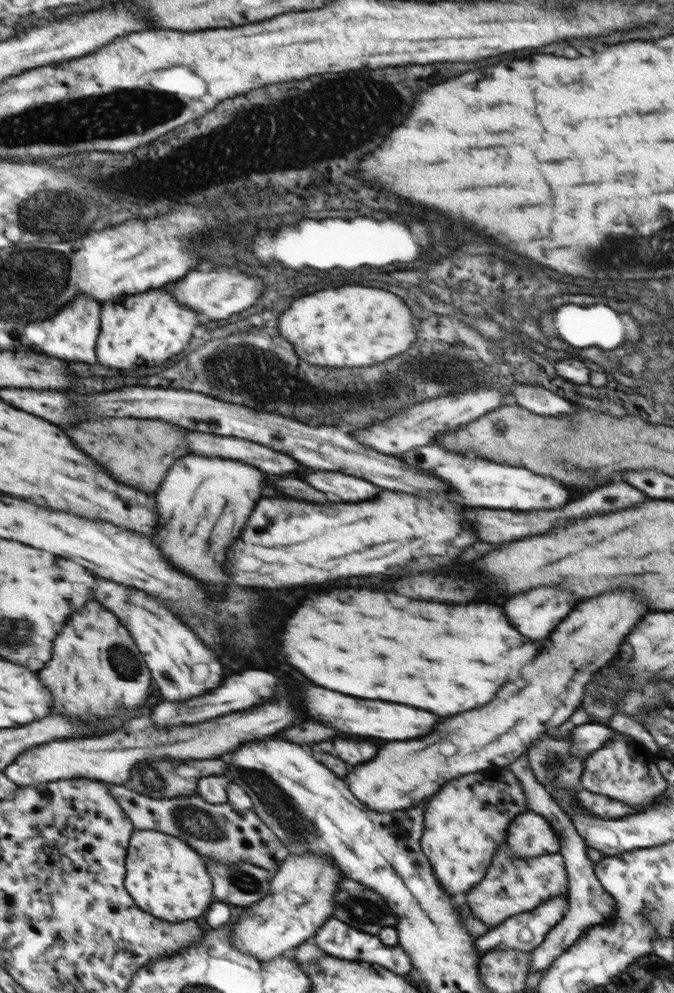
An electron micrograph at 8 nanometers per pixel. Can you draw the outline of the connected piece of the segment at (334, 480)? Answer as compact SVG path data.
M315 470L315 472L307 472L301 474L301 480L315 486L321 492L327 494L337 494L347 502L357 502L357 500L369 500L373 498L379 488L375 488L373 484L361 480L361 478L353 478L341 472L323 472L323 470Z

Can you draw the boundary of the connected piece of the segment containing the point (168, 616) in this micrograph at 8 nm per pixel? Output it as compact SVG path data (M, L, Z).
M99 576L97 589L93 589L93 594L95 601L111 610L125 628L128 628L140 651L145 652L146 663L149 668L153 668L153 676L163 692L163 700L183 703L183 700L201 696L223 682L223 664L217 660L215 652L205 646L205 642L191 627L183 624L169 608L157 602L152 595Z

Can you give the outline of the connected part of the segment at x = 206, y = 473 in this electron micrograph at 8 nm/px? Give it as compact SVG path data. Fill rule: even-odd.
M193 453L176 460L161 490L156 492L161 504L161 508L156 508L165 516L165 528L157 532L161 536L159 540L154 537L155 544L161 542L161 550L179 569L205 580L213 590L223 590L229 584L229 576L223 572L227 548L243 532L249 514L269 486L267 480L267 472L239 460Z

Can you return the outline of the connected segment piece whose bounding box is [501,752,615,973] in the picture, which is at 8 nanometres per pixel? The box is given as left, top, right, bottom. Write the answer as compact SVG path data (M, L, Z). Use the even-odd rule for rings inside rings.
M527 752L521 754L517 760L513 760L509 766L501 768L504 772L511 770L513 776L519 780L521 784L521 790L525 792L525 800L527 800L527 808L533 811L539 816L542 816L545 820L551 823L551 827L555 829L555 833L559 835L559 854L564 858L564 868L568 875L568 888L567 888L567 903L568 908L564 912L564 916L557 921L557 924L553 925L551 930L544 934L543 940L531 950L529 953L528 972L543 972L553 962L553 959L557 959L559 955L563 954L563 951L567 951L567 947L577 941L577 937L587 931L587 928L591 928L595 925L605 925L607 921L613 919L613 913L615 913L615 902L613 898L607 894L606 890L603 890L601 882L597 880L595 872L593 872L593 862L591 862L586 854L586 847L583 844L583 838L575 832L575 828L570 821L570 818L563 814L562 810L553 802L550 794L546 790L545 786L539 784L533 773L531 773L531 767L529 767L527 761Z

